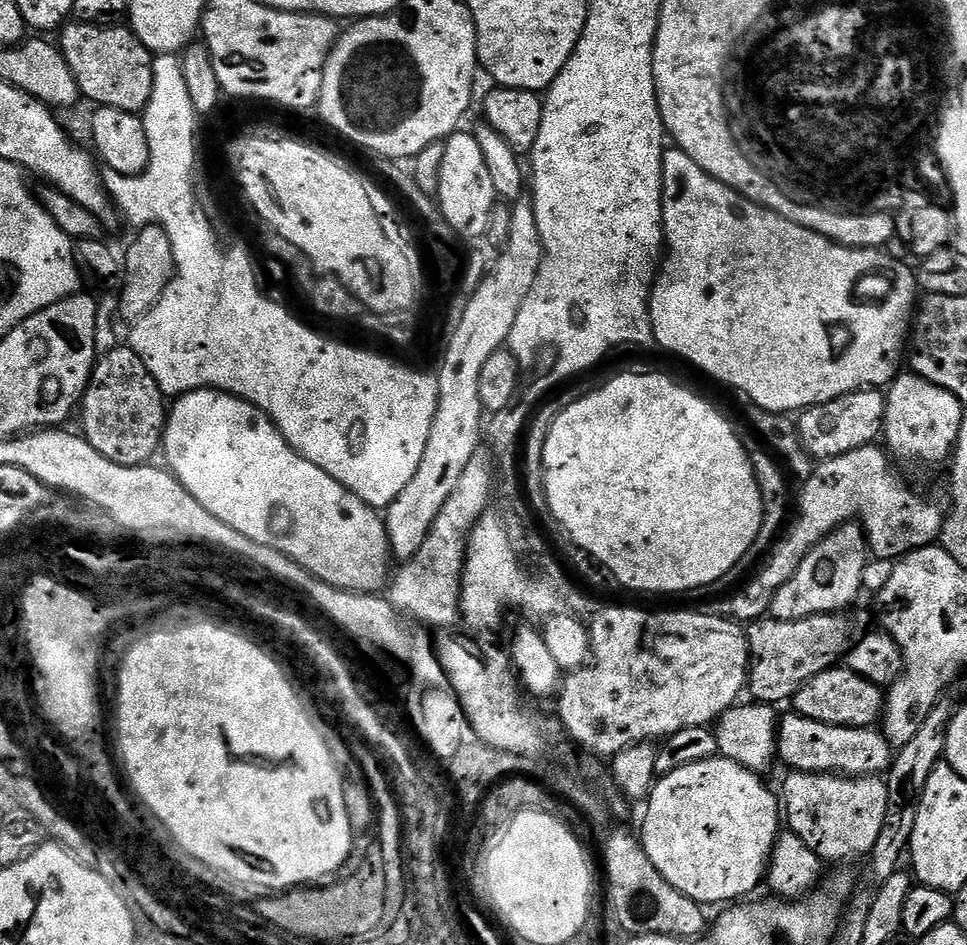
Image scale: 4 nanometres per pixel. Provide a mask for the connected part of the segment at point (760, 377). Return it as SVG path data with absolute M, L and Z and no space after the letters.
M669 147L662 162L662 218L664 219L664 243L666 255L658 269L655 284L652 286L650 311L652 313L652 334L655 343L661 344L668 352L689 360L696 368L701 368L708 376L745 392L758 408L771 412L796 414L815 404L825 404L834 398L844 396L847 392L858 392L861 388L879 389L896 379L901 371L900 355L905 355L906 341L910 336L910 325L918 307L918 276L900 260L887 256L887 251L878 248L847 248L835 244L830 238L814 230L806 230L790 218L782 218L769 208L748 200L730 186L718 182L690 154L681 148Z

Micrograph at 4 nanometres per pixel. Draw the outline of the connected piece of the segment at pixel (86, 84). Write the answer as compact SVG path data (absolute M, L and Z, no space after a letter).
M68 22L59 29L58 35L60 35L59 50L66 58L66 66L70 68L70 74L74 74L74 82L78 82L78 90L85 101L93 100L93 105L102 108L143 113L154 90L154 66L152 65L154 54L132 33L131 27Z

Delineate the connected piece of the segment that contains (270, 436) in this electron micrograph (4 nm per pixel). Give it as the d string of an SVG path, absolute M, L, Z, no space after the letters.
M199 388L193 392L186 392L182 396L175 397L173 404L176 405L173 408L171 405L167 409L164 421L162 456L168 459L167 467L179 480L180 485L194 498L198 498L198 502L202 502L202 506L206 506L206 510L210 510L210 514L222 518L222 522L226 522L226 526L234 526L234 530L238 530L238 534L246 534L246 538L250 538L254 542L262 542L262 546L270 546L274 550L286 554L291 560L302 565L307 572L311 572L313 576L325 580L327 584L333 584L336 588L349 594L380 594L389 587L390 571L388 572L388 567L394 564L394 557L381 513L366 502L362 502L362 498L358 498L347 488L342 487L334 478L330 478L330 474L326 474L326 470L314 466L314 462L298 455L286 442L284 435L277 430L276 423L272 421L271 416L267 416L261 408L254 407L250 402L232 396L229 392L220 392L216 388Z

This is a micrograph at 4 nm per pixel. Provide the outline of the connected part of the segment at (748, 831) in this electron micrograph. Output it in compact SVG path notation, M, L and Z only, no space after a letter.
M717 754L711 756L709 760L690 762L690 766L682 766L670 774L660 776L656 783L653 784L652 792L648 795L646 801L646 807L648 807L648 809L644 812L644 825L638 828L638 835L641 844L644 845L646 854L650 858L650 862L654 862L654 866L658 866L658 874L662 874L662 878L666 878L666 882L670 882L670 886L674 886L674 890L686 894L701 906L709 906L708 904L724 904L727 900L736 900L732 902L743 901L745 898L751 897L748 895L750 895L759 884L762 884L772 859L772 851L776 845L776 837L779 836L782 831L782 804L778 799L777 793L775 796L759 779L761 779L761 777L746 766L740 765L738 762L730 761L726 757Z

